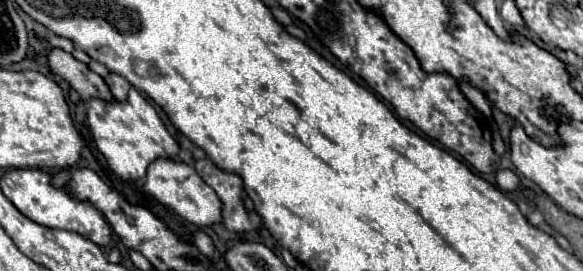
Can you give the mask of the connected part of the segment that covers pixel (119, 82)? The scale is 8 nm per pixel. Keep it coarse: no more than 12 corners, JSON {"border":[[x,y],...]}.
{"border":[[119,74],[105,78],[119,102],[127,100],[131,84]]}

